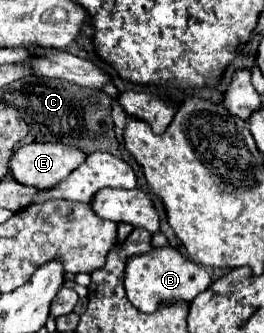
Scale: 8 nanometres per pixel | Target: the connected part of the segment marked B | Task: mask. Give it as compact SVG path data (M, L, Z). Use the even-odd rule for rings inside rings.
M159 247L151 249L145 255L131 257L125 269L125 289L127 299L143 313L155 313L159 305L171 305L175 301L191 303L199 293L203 293L211 283L209 273L203 265L197 265L185 259L173 247Z

